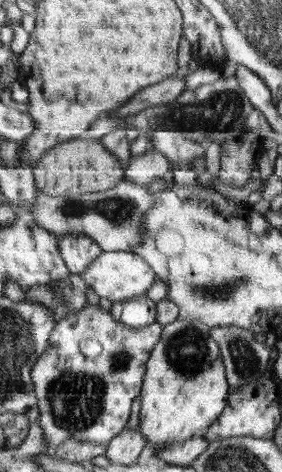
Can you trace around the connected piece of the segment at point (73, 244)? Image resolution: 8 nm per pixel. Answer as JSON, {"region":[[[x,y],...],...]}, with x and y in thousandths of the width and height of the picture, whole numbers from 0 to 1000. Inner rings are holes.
{"region":[[[301,496],[220,500],[209,528],[252,578],[291,583],[369,532],[365,525]]]}

